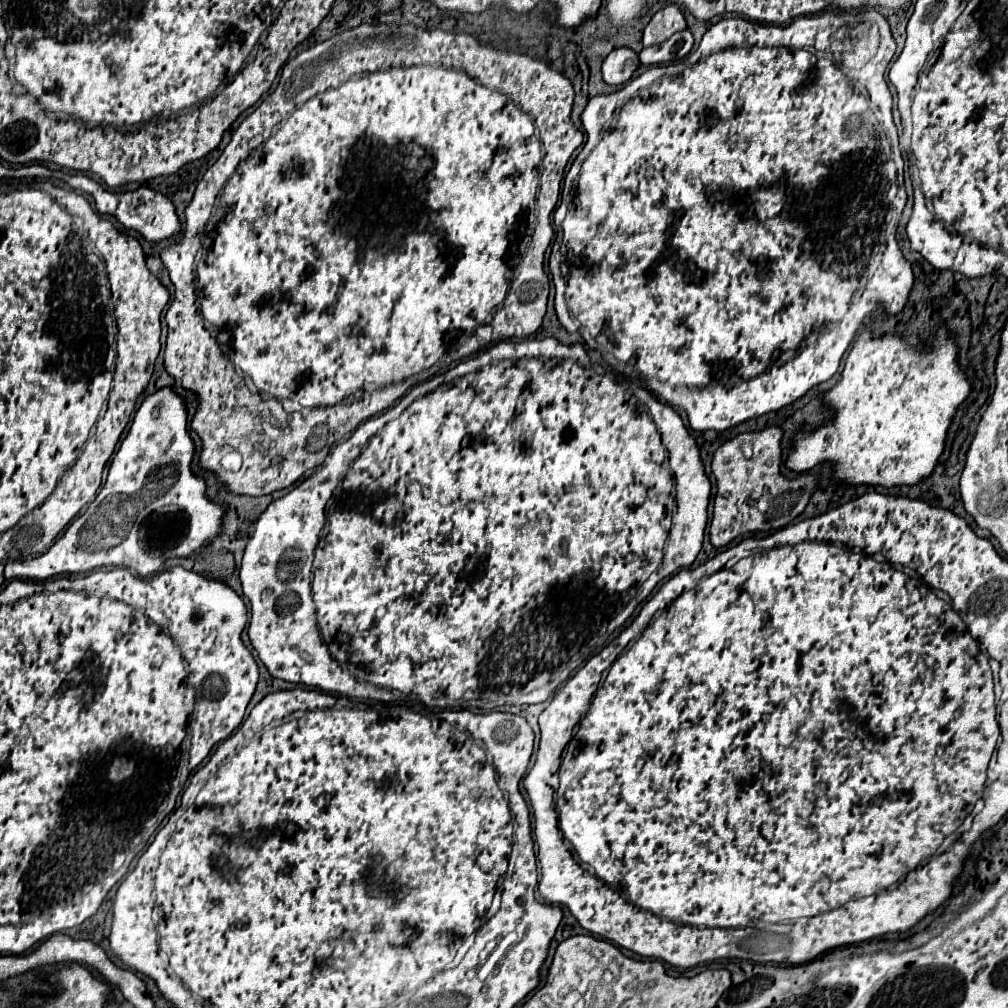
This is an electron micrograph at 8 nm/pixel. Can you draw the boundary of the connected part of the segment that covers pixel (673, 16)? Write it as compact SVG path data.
M667 5L661 11L657 11L649 25L643 31L643 47L653 47L663 41L667 41L673 33L683 31L687 27L685 17L677 5Z

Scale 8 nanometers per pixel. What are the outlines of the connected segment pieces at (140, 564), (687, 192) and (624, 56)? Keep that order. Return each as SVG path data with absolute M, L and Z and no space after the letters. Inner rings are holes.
M163 387L143 399L135 411L131 429L115 453L107 481L97 493L95 501L87 507L85 515L77 517L63 537L45 553L29 561L13 561L5 565L5 577L11 579L37 579L45 581L59 573L89 573L99 567L127 567L141 577L157 573L169 557L189 557L197 549L211 543L223 533L223 519L229 509L227 503L213 501L207 495L207 481L191 473L195 443L187 429L187 403L185 397Z
M873 9L859 15L823 13L817 17L799 17L785 27L777 27L777 25L767 27L760 22L747 21L740 16L728 16L721 19L719 23L715 23L703 35L697 51L685 59L685 61L691 59L691 63L695 65L675 67L673 69L675 75L669 75L669 65L651 67L649 71L631 79L623 89L609 95L591 97L581 113L585 144L564 178L564 185L573 184L575 180L573 201L563 221L561 247L565 253L565 261L561 263L563 255L559 253L557 243L553 245L553 251L549 257L549 271L555 285L555 311L557 311L559 323L567 329L567 333L575 333L579 329L579 323L585 329L589 329L591 337L599 345L599 351L609 355L611 365L619 373L627 377L643 379L651 393L667 399L671 405L685 409L689 425L695 431L707 431L707 429L725 431L743 421L761 417L771 411L779 411L781 407L803 397L811 387L833 377L837 371L835 367L839 367L841 357L857 337L865 319L869 319L871 313L877 313L883 309L885 309L885 315L901 313L913 289L911 263L901 255L895 239L895 229L907 201L905 185L903 185L903 157L899 151L897 127L891 117L891 93L883 79L883 73L891 57L895 55L895 49L897 45L891 37L887 19ZM695 107L715 107L715 109L707 109L707 113L693 113ZM875 115L879 117L883 131L891 139L891 145L887 145L887 141L879 137L879 127L875 129L875 137L873 137L873 123L877 123Z
M629 47L613 49L603 61L603 81L609 85L623 85L639 67L639 53Z

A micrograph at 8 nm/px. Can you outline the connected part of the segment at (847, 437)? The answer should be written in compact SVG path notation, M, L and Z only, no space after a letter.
M945 329L937 331L933 349L929 353L917 351L919 339L901 337L871 337L861 333L849 353L841 381L825 395L825 401L837 411L831 425L817 429L815 433L799 433L795 445L787 457L787 467L793 471L807 471L821 461L835 461L835 479L843 483L867 483L867 485L915 485L923 477L931 475L943 453L947 427L959 403L969 395L971 385L957 365L955 341Z

